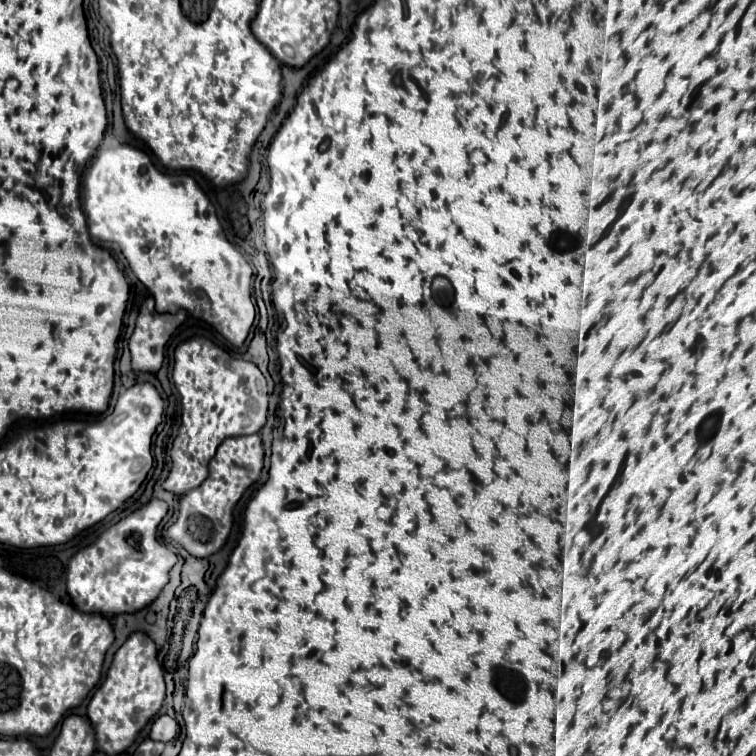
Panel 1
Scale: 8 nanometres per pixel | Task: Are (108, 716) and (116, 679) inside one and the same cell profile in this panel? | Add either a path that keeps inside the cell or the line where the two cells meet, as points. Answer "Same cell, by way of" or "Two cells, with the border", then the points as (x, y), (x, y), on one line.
Same cell, by way of (113, 701), (123, 686)

